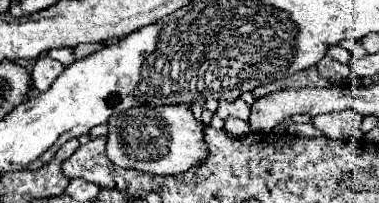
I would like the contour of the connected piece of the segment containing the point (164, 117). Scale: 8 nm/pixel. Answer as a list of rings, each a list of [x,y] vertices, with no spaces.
[[[189,105],[133,107],[109,119],[107,157],[123,169],[139,169],[153,175],[177,175],[199,165],[209,155],[203,133],[205,125],[193,117]]]

